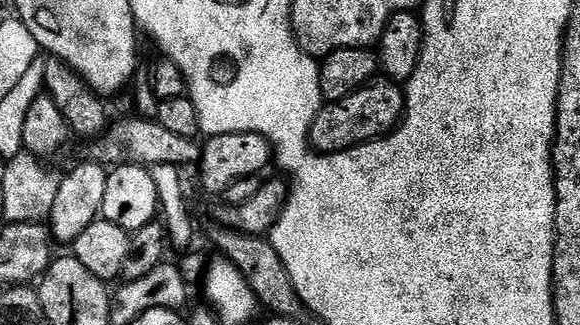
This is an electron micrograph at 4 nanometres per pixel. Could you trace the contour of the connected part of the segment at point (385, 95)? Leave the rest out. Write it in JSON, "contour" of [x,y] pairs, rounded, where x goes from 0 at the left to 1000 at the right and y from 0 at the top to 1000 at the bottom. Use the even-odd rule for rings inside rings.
{"contour":[[[641,243],[595,305],[566,311],[536,382],[536,455],[545,471],[584,471],[610,446],[645,440],[681,406],[698,360],[702,302],[693,258],[666,243]]]}

